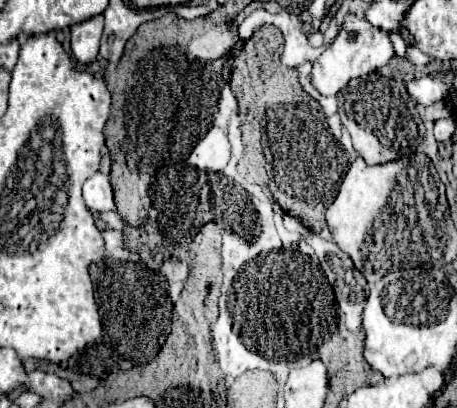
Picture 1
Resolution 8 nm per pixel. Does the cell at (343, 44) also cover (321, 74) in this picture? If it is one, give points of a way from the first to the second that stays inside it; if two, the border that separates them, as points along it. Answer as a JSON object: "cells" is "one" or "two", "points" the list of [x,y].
{"cells":"one","points":[[337,60]]}

